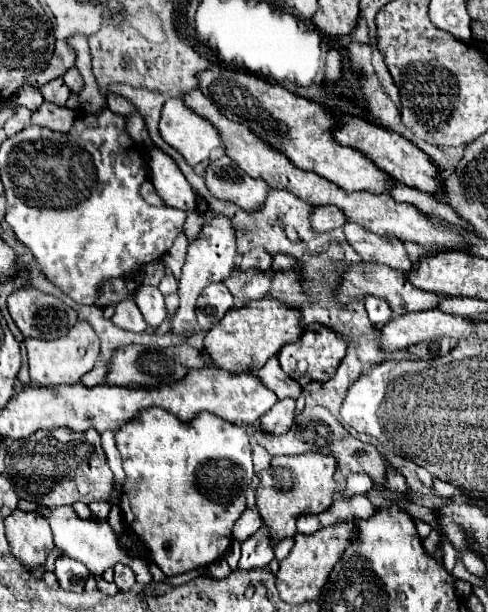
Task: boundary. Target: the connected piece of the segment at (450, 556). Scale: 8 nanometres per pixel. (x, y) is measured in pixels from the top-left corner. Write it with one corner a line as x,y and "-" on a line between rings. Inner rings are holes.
440,537
440,547
442,547
442,563
444,563
446,571
450,573
452,567
454,567
454,563
456,563
458,551
454,551
454,549
450,547
450,543
446,543
446,539
442,539
442,537

